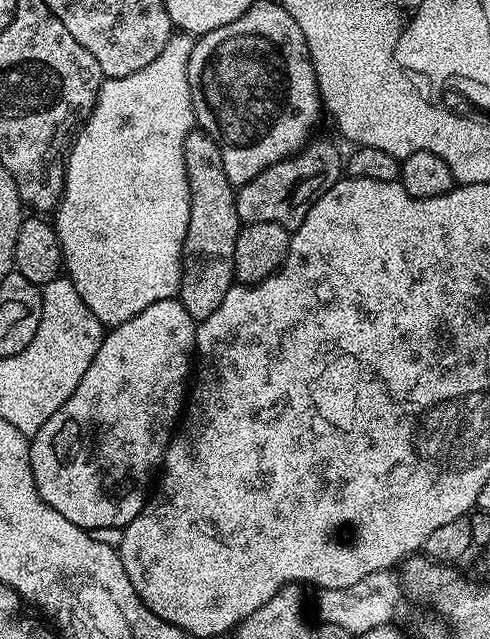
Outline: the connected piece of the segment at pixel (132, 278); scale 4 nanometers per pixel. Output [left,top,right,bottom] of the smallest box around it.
[54,32,196,327]

